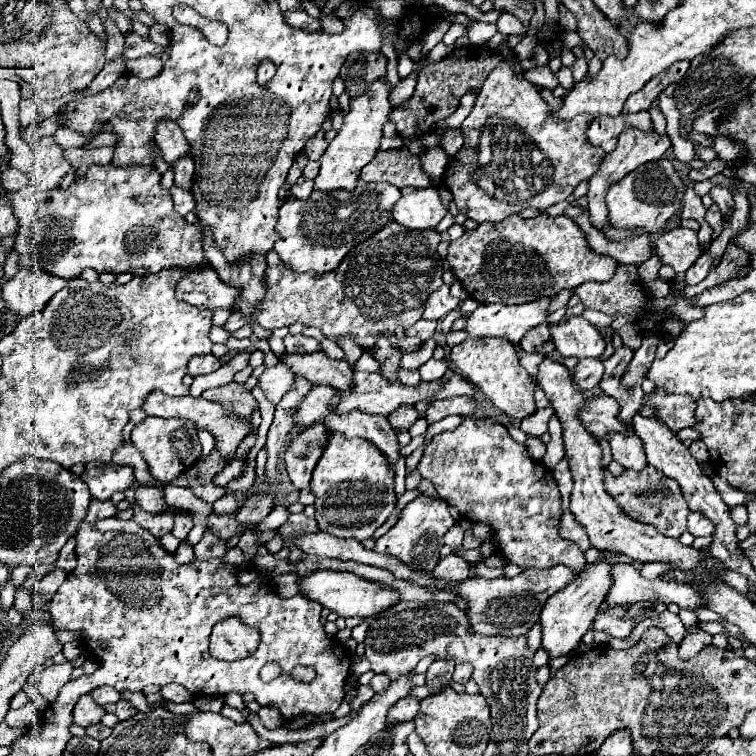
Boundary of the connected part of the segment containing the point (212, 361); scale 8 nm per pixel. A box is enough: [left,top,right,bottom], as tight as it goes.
[189,354,221,376]

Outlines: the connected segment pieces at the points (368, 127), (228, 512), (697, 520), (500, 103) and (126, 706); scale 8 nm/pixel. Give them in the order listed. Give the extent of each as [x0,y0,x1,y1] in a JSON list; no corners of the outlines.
[[315,78,393,190],[213,490,239,518],[687,512,713,536],[443,44,605,222],[105,700,137,720]]

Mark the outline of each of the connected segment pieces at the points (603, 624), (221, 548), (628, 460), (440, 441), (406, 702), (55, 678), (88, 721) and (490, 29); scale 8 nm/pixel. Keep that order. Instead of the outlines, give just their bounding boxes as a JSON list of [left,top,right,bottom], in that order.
[[591,610,635,638],[193,530,227,560],[607,434,647,472],[417,418,585,570],[387,696,419,726],[37,662,73,702],[73,696,105,728],[468,21,497,46]]

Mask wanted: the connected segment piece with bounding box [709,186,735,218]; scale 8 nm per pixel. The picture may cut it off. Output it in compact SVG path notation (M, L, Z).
M717 186L717 188L713 188L709 194L713 196L713 202L719 206L719 210L721 210L723 218L729 218L729 216L731 216L731 212L733 212L733 208L735 208L733 194L731 194L725 186Z

